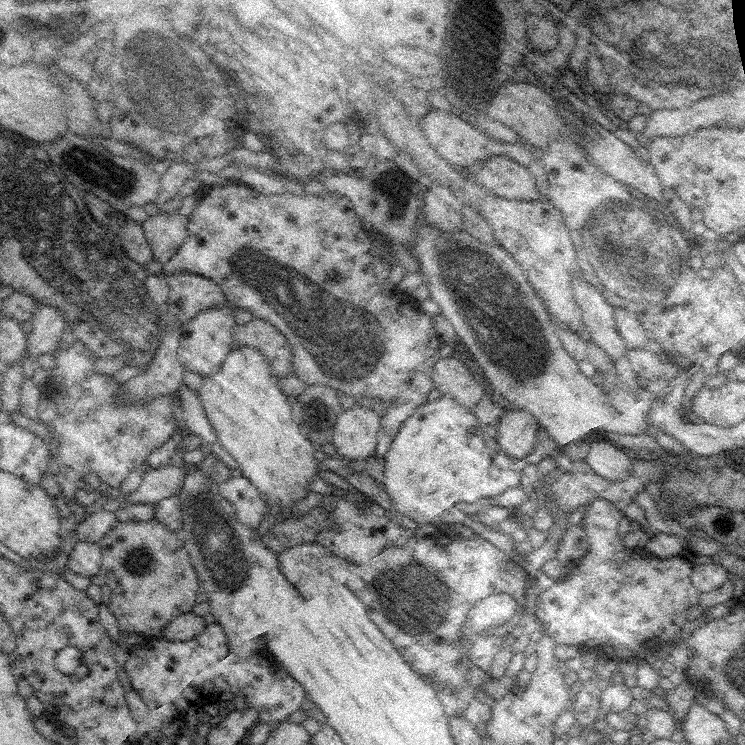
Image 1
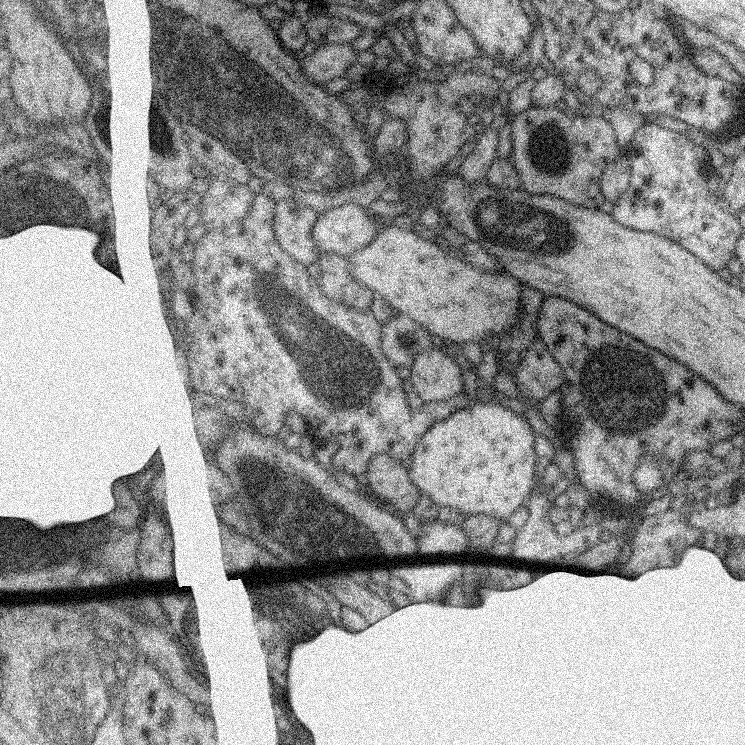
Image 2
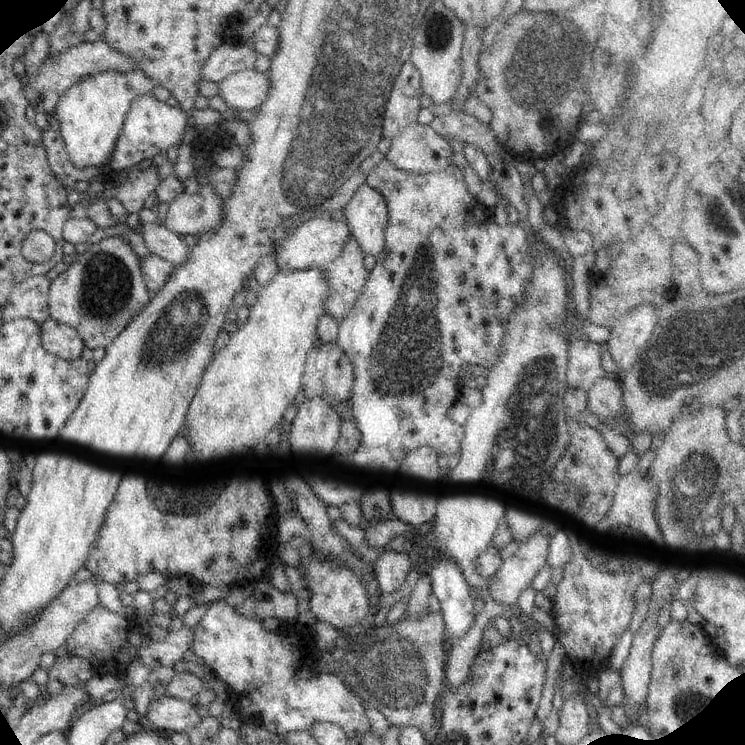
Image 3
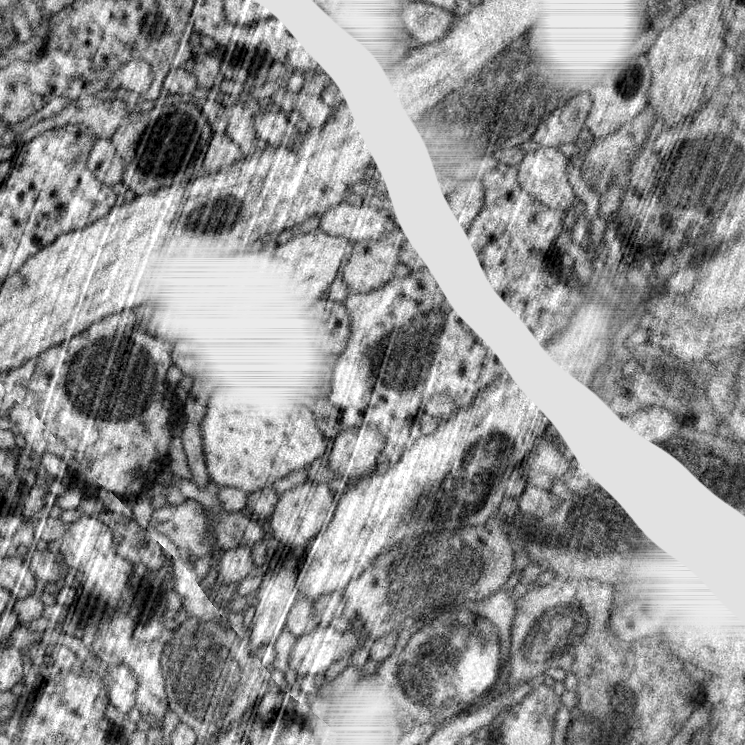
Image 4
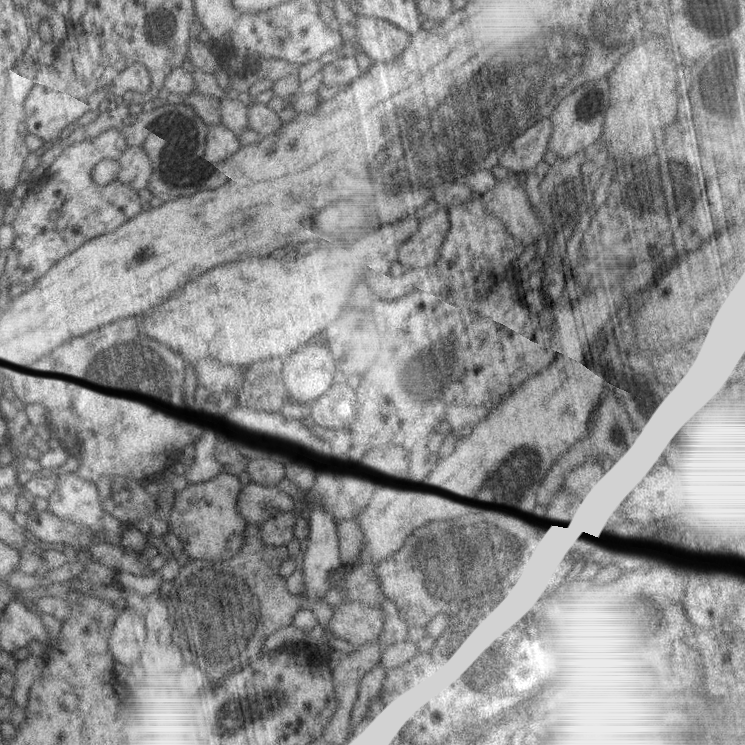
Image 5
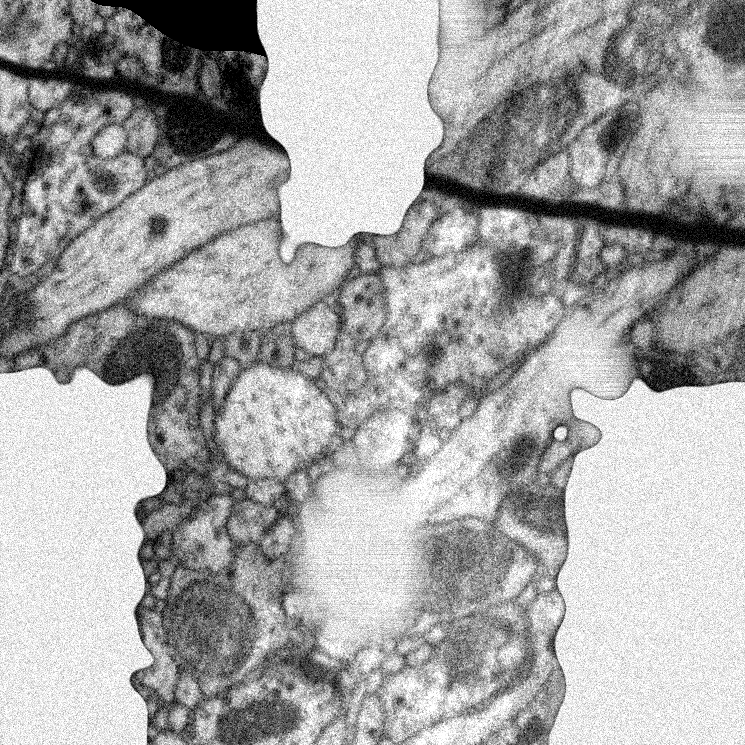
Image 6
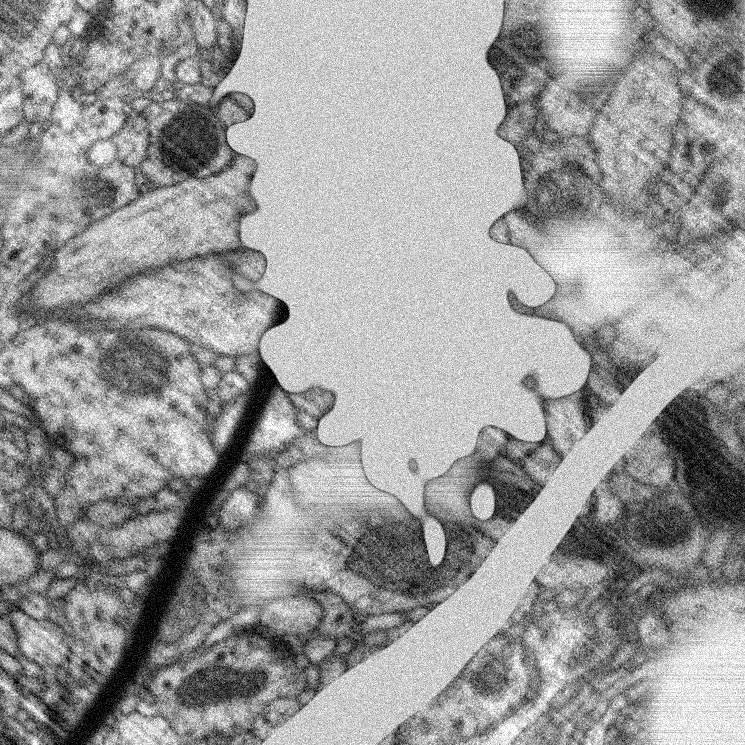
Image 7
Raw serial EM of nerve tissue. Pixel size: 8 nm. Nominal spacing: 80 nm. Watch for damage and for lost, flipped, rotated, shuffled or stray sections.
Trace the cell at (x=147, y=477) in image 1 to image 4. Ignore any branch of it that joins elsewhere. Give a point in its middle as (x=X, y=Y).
(x=241, y=123)

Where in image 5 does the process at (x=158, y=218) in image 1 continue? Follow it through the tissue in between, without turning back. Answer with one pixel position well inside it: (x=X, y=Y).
(x=507, y=200)

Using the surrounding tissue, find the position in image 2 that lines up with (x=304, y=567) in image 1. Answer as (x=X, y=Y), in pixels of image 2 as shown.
(x=562, y=315)

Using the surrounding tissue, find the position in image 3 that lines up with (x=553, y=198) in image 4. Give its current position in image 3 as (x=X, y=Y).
(x=438, y=166)

